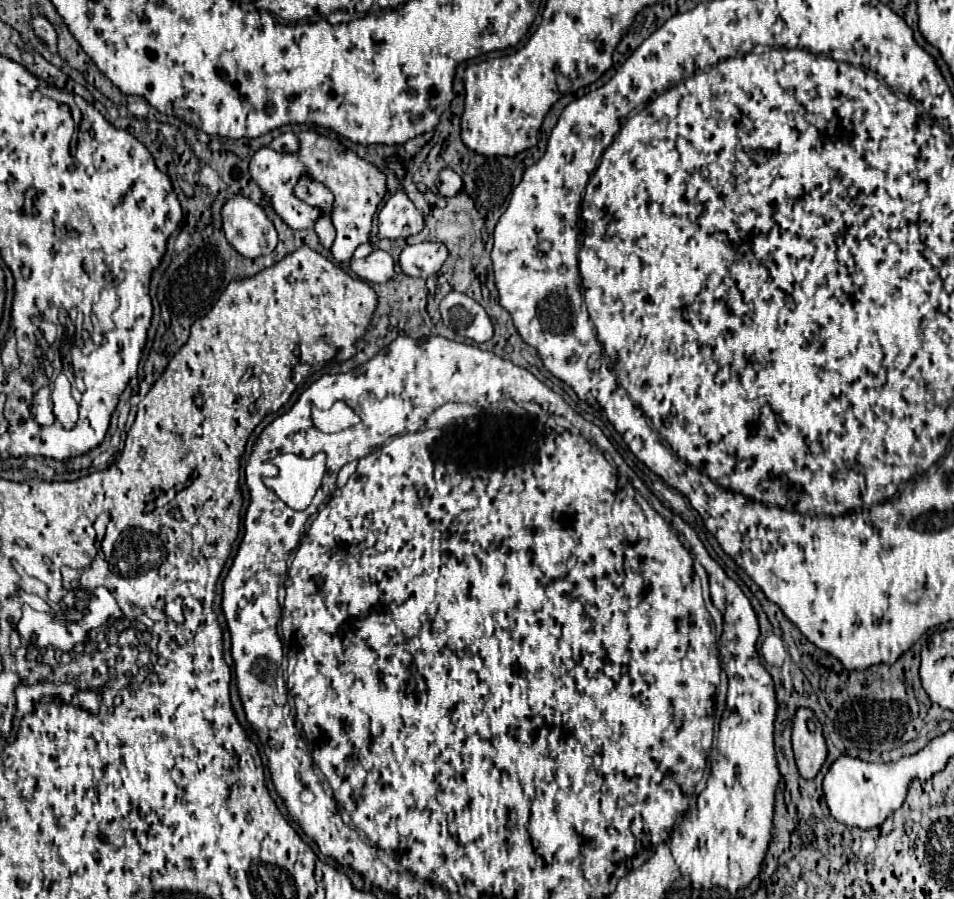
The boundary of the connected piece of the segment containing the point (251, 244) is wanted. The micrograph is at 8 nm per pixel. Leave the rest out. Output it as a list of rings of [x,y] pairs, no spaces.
[[[235,194],[221,208],[223,232],[229,244],[245,258],[271,254],[277,246],[277,230],[261,206]]]

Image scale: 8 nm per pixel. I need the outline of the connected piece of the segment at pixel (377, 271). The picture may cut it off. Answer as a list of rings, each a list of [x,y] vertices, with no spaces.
[[[375,248],[367,258],[361,258],[361,260],[351,260],[351,270],[367,280],[367,282],[387,282],[389,278],[393,278],[393,258],[391,254]]]

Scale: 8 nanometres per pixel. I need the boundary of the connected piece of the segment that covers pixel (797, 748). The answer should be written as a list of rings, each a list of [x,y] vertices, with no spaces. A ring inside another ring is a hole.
[[[799,708],[793,716],[793,754],[797,760],[799,774],[807,780],[815,778],[815,774],[821,770],[821,766],[827,758],[821,724],[819,724],[817,716],[813,712],[809,712],[807,708]],[[809,718],[815,718],[813,732],[807,724]]]

